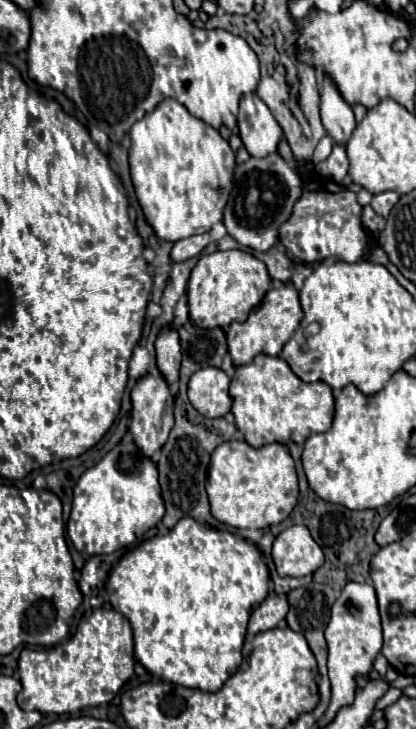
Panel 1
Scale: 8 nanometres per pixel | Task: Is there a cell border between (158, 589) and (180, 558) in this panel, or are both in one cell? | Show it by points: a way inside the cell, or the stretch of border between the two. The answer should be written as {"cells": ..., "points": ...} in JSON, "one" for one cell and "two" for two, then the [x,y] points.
{"cells":"one","points":[[166,582]]}

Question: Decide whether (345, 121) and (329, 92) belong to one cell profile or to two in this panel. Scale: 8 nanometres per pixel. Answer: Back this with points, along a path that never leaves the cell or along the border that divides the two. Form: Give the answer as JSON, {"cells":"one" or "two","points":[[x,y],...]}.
{"cells":"one","points":[[336,107]]}

